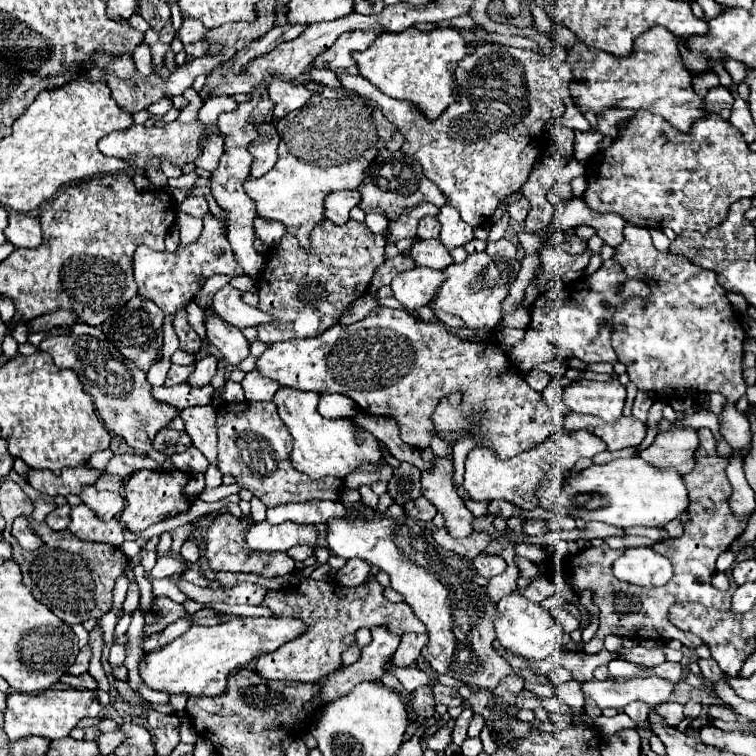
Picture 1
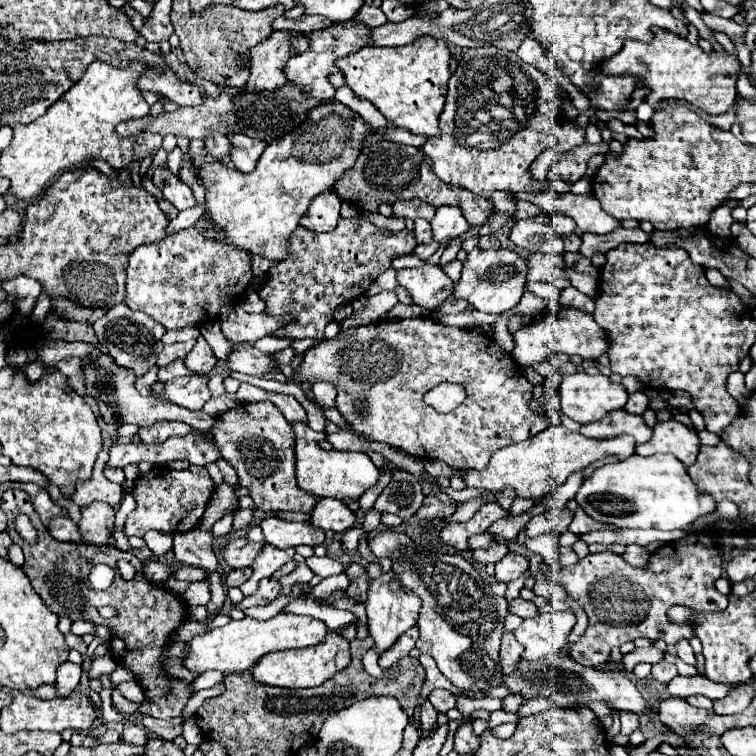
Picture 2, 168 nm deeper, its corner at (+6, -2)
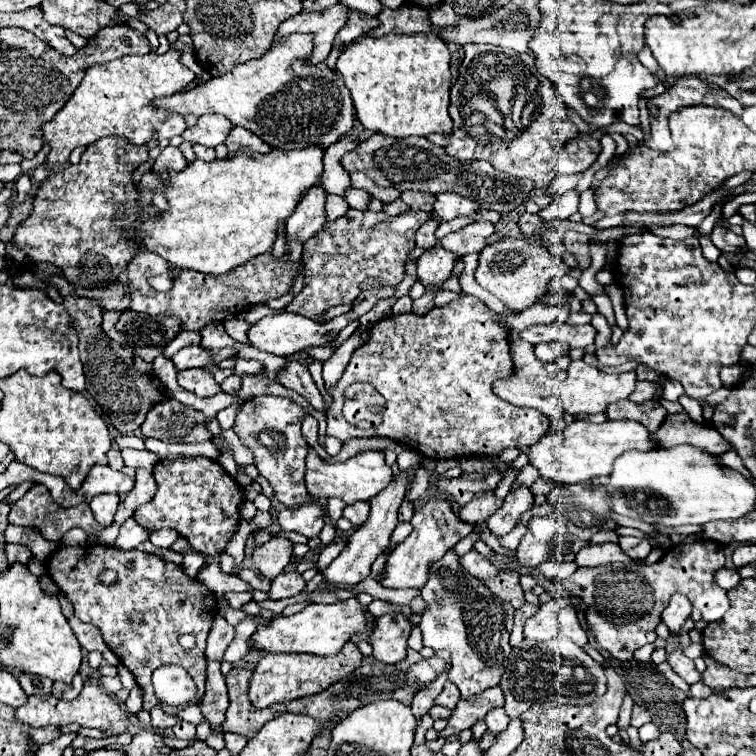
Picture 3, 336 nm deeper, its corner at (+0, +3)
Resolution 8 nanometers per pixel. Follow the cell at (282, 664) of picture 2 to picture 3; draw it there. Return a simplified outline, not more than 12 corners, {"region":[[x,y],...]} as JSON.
{"region":[[267,653],[249,700],[267,708],[311,696],[351,674],[363,654]]}

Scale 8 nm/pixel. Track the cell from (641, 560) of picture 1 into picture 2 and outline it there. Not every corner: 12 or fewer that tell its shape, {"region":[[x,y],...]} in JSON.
{"region":[[627,545],[623,559],[633,567],[645,567],[649,551]]}

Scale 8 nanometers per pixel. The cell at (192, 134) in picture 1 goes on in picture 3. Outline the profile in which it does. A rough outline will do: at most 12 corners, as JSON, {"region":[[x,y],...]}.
{"region":[[293,34],[189,92],[273,148],[327,148],[353,126],[341,74]]}

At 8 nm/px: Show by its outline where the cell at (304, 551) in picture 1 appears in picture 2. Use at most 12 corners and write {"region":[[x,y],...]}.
{"region":[[265,543],[251,565],[243,595],[255,593],[263,577],[271,577],[291,561],[295,549]]}

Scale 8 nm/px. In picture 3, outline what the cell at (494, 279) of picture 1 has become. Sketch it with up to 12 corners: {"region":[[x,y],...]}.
{"region":[[505,238],[479,252],[475,280],[521,312],[567,266],[545,246]]}

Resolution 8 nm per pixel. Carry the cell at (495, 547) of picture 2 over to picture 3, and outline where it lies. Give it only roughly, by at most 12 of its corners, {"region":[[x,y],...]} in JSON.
{"region":[[529,488],[507,494],[499,512],[487,520],[495,538],[515,528],[521,514],[533,508]]}

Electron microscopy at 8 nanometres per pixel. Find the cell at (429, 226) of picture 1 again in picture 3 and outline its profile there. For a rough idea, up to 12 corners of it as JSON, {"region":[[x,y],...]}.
{"region":[[431,218],[417,230],[419,248],[429,250],[437,244],[437,218]]}

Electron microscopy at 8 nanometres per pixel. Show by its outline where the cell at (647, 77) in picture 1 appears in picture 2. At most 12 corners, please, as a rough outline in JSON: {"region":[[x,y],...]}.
{"region":[[667,29],[625,41],[601,73],[635,75],[651,107],[675,97],[709,115],[737,95],[737,53]]}

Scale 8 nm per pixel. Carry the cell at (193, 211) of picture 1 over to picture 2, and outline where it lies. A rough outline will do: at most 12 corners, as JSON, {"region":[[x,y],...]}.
{"region":[[155,167],[151,179],[179,211],[195,205],[189,185],[169,167]]}

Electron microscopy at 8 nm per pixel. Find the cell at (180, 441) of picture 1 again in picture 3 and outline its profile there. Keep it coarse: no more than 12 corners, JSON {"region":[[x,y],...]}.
{"region":[[167,398],[147,412],[141,434],[205,442],[205,414]]}

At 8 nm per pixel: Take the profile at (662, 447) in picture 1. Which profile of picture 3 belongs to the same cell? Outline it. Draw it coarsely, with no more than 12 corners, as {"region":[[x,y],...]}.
{"region":[[687,412],[667,416],[651,434],[659,448],[691,444],[723,454],[731,444]]}

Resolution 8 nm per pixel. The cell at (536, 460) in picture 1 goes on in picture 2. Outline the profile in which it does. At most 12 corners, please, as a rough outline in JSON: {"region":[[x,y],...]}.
{"region":[[563,425],[499,449],[467,487],[541,499],[573,471],[635,453],[631,435]]}

